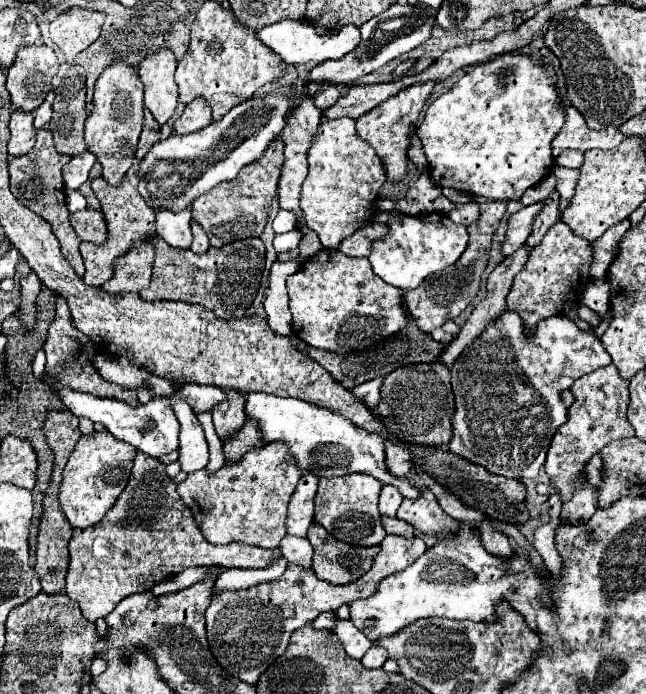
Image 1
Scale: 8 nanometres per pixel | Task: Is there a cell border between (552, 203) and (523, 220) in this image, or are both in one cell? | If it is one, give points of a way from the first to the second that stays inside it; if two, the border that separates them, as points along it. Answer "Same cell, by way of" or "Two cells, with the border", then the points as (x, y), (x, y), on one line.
Two cells, with the border (525, 245), (527, 238), (529, 238), (531, 232), (533, 231), (533, 224), (535, 223), (535, 218), (539, 215), (539, 212), (544, 208), (544, 202)

